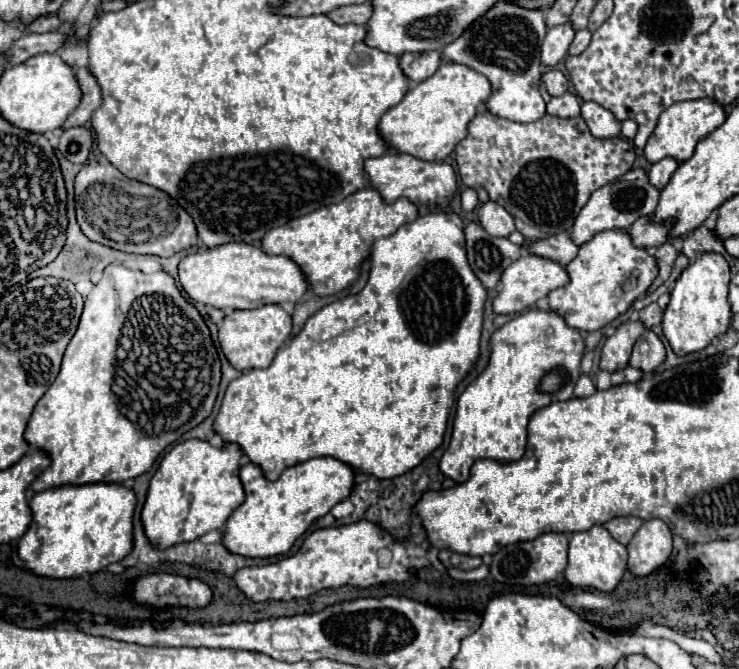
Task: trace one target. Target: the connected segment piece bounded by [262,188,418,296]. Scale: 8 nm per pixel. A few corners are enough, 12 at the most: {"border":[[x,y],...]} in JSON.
{"border":[[376,188],[262,238],[320,296],[358,280],[376,240],[418,216]]}

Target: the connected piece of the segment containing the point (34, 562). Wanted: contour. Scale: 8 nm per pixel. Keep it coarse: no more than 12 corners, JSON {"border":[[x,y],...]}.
{"border":[[56,486],[30,500],[18,556],[40,576],[132,552],[136,494]]}

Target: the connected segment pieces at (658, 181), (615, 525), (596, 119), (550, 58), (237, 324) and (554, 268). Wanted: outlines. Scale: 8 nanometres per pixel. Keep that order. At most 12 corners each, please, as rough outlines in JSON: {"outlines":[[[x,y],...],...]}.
{"outlines":[[[674,158],[652,164],[648,178],[662,190],[672,178],[678,162]],[[636,516],[612,518],[606,530],[628,544],[642,520]],[[588,102],[588,130],[596,138],[620,134],[620,122]],[[572,22],[552,26],[542,44],[542,64],[556,66],[568,54]],[[278,304],[232,310],[220,346],[236,370],[268,368],[292,334]],[[526,254],[502,274],[496,314],[518,314],[566,286],[562,264]]]}

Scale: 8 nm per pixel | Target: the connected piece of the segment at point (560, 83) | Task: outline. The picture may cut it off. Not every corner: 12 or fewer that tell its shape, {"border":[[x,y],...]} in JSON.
{"border":[[548,70],[542,82],[550,96],[562,96],[568,80],[560,70]]}

